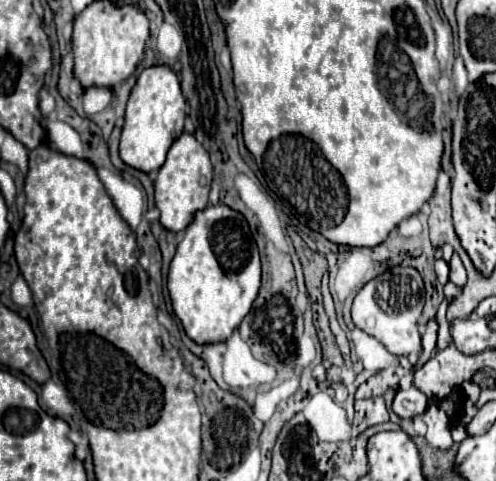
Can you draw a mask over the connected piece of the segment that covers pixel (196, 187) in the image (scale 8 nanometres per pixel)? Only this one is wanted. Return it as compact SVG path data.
M182 132L180 138L168 150L166 162L158 170L154 190L156 190L156 206L160 210L160 224L172 232L184 230L194 214L208 206L208 192L212 182L212 162L204 146L190 132Z

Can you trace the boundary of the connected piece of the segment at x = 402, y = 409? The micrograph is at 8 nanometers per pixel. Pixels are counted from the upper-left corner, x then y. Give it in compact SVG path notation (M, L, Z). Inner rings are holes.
M412 386L410 390L398 390L396 392L392 410L400 418L414 418L414 416L422 414L426 410L426 406L428 406L426 394L422 394L416 386Z

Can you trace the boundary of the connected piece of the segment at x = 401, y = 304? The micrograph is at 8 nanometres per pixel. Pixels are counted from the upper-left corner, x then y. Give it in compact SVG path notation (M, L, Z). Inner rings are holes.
M394 266L370 280L354 298L352 320L366 334L380 340L388 352L396 356L410 356L422 352L422 338L418 332L418 318L424 308L424 288L420 274L414 268Z

